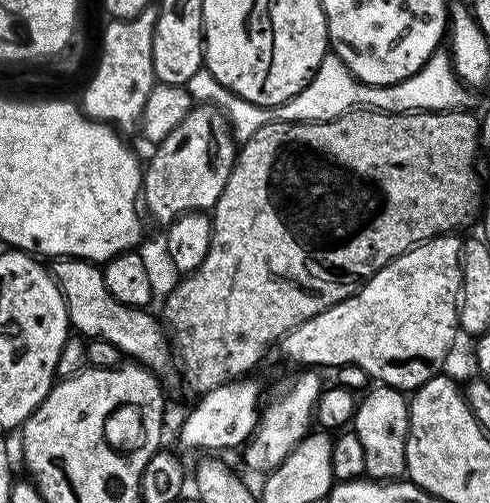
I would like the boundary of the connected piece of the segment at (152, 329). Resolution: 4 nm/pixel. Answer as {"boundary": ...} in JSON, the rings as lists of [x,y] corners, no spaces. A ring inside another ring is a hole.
{"boundary":[[[69,257],[59,258],[55,263],[58,264],[52,267],[52,274],[58,283],[58,288],[62,291],[62,296],[66,298],[70,326],[75,332],[83,331],[83,333],[78,333],[86,337],[97,337],[104,342],[110,342],[123,356],[128,357],[128,355],[131,355],[134,358],[131,360],[137,361],[141,366],[155,373],[162,373],[162,370],[169,363],[172,363],[172,351],[168,346],[168,335],[166,339],[165,333],[158,328],[157,321],[149,315],[149,310],[127,307],[125,303],[116,301],[110,296],[110,291],[104,282],[104,271],[101,266],[84,259],[72,259]]]}

